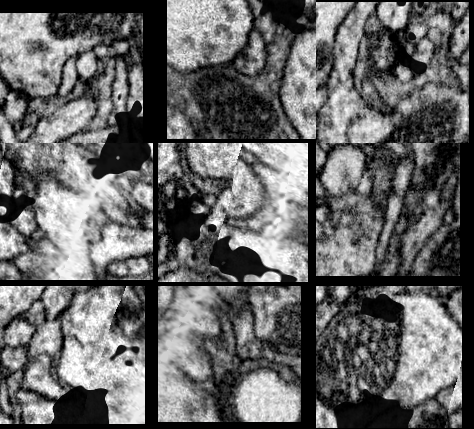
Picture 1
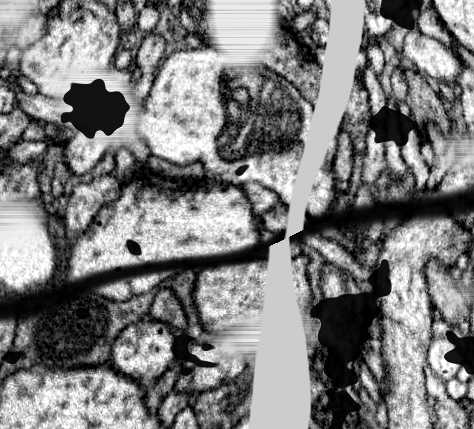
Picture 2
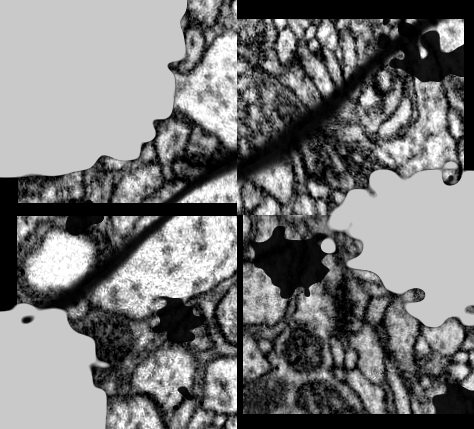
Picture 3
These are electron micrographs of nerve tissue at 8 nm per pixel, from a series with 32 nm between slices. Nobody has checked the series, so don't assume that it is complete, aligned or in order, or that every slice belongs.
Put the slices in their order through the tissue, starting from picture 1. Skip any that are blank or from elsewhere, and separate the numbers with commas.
1, 3, 2

